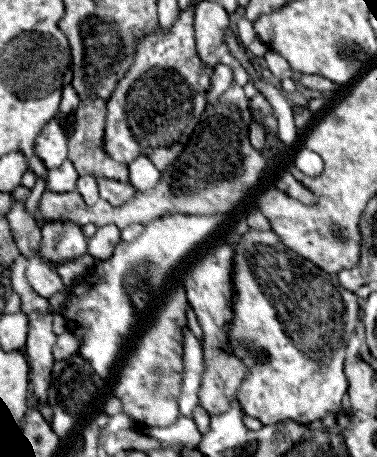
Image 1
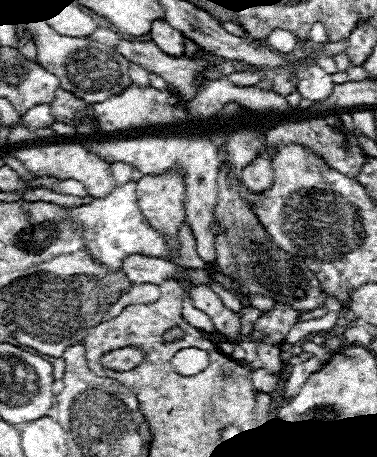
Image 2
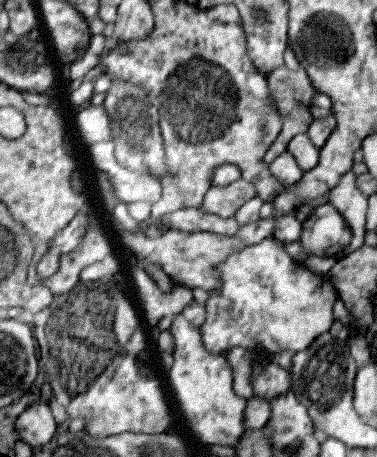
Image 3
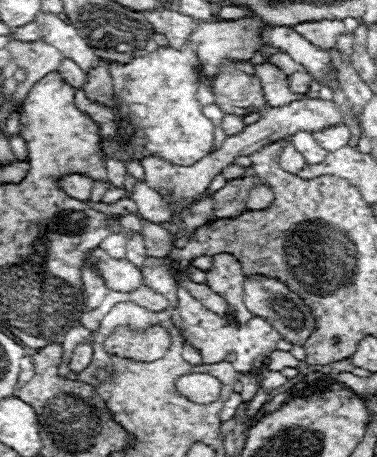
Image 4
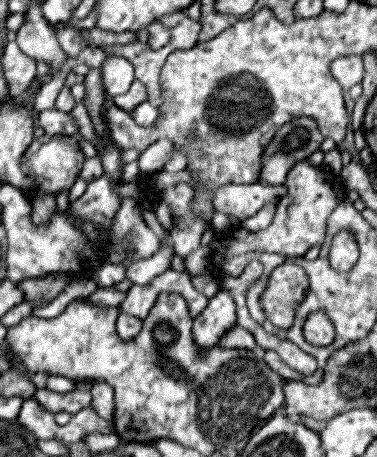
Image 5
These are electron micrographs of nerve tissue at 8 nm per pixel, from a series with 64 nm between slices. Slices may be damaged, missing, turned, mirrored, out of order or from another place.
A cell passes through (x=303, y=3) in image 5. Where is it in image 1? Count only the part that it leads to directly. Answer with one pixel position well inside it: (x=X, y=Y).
(x=167, y=10)

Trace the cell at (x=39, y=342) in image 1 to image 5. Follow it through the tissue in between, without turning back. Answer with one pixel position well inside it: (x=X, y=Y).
(x=10, y=135)

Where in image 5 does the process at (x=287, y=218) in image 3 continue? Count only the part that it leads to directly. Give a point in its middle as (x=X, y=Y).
(x=92, y=167)

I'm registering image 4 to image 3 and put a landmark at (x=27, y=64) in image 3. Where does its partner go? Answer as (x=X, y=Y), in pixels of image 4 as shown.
(x=263, y=455)

